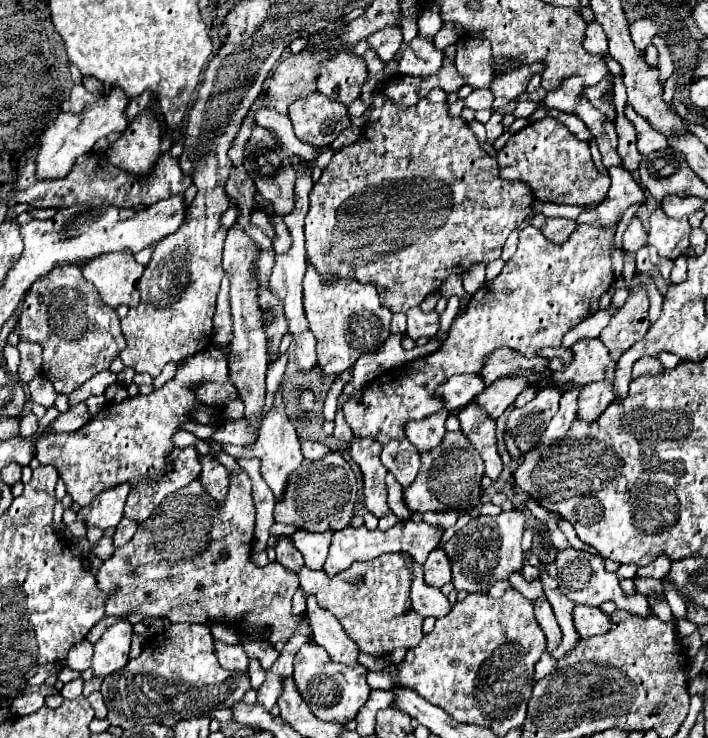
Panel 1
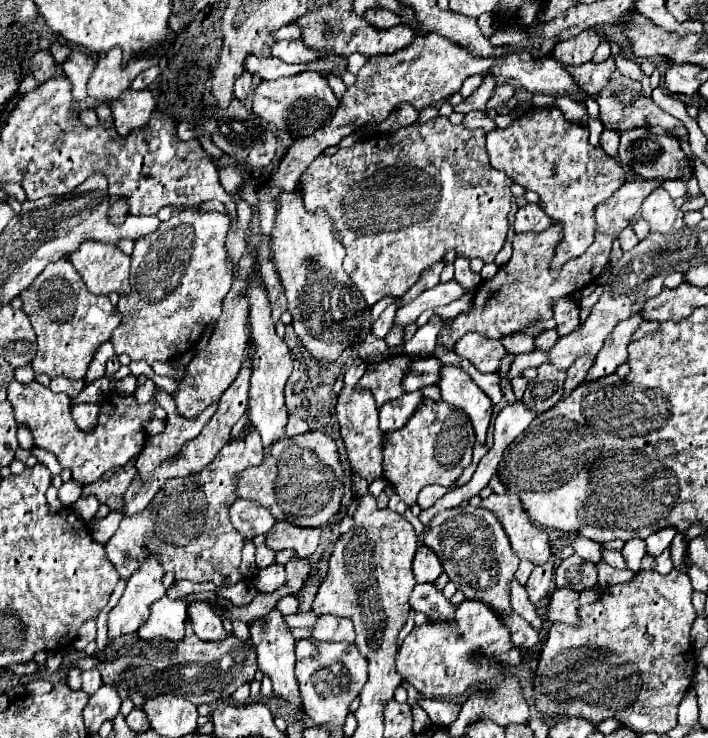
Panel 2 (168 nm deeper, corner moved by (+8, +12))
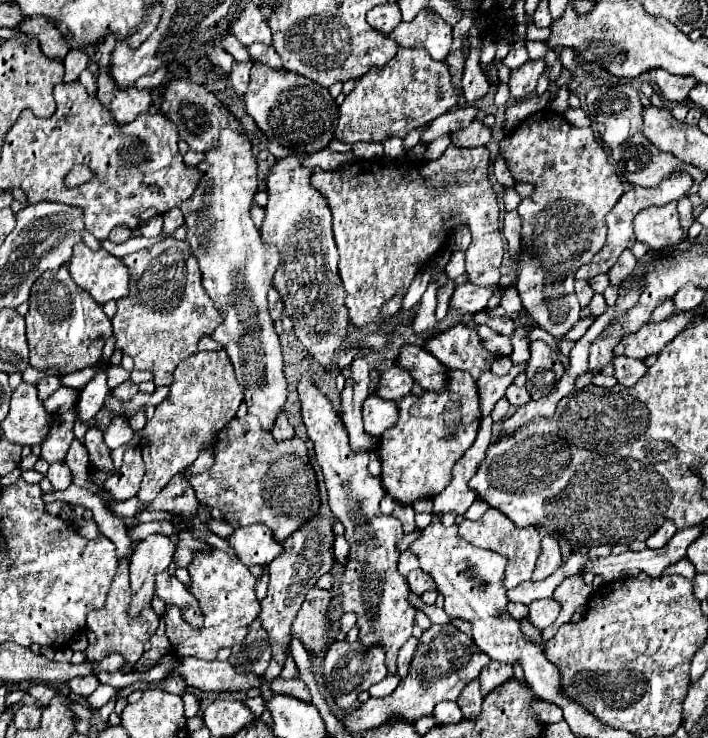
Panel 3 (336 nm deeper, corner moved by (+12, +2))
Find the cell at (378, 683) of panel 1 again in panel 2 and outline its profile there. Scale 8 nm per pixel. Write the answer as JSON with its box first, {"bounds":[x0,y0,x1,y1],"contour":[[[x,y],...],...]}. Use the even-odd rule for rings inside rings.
{"bounds":[396,600,512,698],"contour":[[[464,600],[454,610],[454,620],[428,620],[422,626],[414,626],[414,630],[404,638],[404,646],[400,646],[396,654],[396,672],[412,684],[420,694],[424,696],[436,696],[436,698],[460,698],[466,692],[474,692],[480,688],[492,688],[496,684],[502,668],[506,664],[496,662],[496,656],[506,654],[512,650],[512,634],[508,632],[508,624],[488,608],[488,604],[480,600]]]}

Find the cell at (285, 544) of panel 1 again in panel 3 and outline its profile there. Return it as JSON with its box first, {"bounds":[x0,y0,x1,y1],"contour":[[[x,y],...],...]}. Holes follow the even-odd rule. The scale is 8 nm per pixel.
{"bounds":[294,588,336,658],"contour":[[[312,588],[294,620],[294,638],[300,640],[312,656],[324,658],[324,650],[334,642],[332,632],[336,630],[336,616],[332,616],[332,594],[328,590]]]}

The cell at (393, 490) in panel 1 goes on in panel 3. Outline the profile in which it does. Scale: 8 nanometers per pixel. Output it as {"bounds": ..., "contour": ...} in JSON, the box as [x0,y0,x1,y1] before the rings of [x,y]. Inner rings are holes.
{"bounds":[398,550,420,576],"contour":[[[406,550],[402,556],[400,556],[400,560],[398,560],[398,570],[406,576],[408,572],[412,572],[414,568],[418,568],[420,564],[418,564],[418,556],[414,554],[414,552],[410,552],[410,550]]]}

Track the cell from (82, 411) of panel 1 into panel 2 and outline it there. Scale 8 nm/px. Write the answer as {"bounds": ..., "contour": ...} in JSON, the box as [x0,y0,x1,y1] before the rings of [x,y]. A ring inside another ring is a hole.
{"bounds":[70,404,100,430],"contour":[[[72,404],[70,406],[70,414],[82,430],[92,430],[96,426],[98,410],[100,410],[98,404]]]}

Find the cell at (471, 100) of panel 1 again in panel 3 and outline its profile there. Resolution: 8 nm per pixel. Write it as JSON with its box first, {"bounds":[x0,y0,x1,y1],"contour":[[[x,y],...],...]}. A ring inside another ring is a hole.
{"bounds":[462,38,490,104],"contour":[[[470,38],[470,56],[466,60],[466,68],[464,68],[464,78],[462,78],[462,88],[464,88],[464,96],[466,100],[472,104],[480,98],[484,98],[490,90],[484,72],[480,68],[480,38]]]}

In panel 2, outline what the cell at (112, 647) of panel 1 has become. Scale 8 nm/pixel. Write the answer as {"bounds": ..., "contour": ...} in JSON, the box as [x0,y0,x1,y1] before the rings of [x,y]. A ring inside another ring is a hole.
{"bounds":[108,558,166,642],"contour":[[[148,558],[142,568],[132,574],[132,578],[128,580],[128,586],[120,598],[120,602],[110,610],[108,614],[108,642],[124,636],[124,634],[130,634],[130,632],[136,632],[138,626],[146,620],[148,616],[148,608],[150,604],[154,604],[158,598],[162,598],[166,594],[166,588],[162,588],[162,578],[164,572],[162,572],[162,566],[156,558]]]}

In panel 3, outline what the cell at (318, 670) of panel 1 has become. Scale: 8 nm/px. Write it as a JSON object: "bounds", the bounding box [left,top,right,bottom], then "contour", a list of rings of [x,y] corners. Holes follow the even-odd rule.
{"bounds":[322,642,388,710],"contour":[[[332,642],[324,662],[322,662],[322,680],[328,686],[336,686],[336,704],[340,710],[350,710],[362,690],[368,690],[372,684],[384,680],[388,674],[384,662],[384,650],[380,646],[364,646],[360,642]]]}

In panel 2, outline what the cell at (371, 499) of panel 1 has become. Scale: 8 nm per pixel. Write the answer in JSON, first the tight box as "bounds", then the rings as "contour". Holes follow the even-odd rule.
{"bounds":[336,388,384,482],"contour":[[[344,388],[338,394],[336,404],[336,416],[340,422],[340,434],[348,452],[348,462],[354,470],[354,474],[362,476],[364,480],[374,482],[376,478],[382,478],[382,442],[384,434],[378,428],[378,410],[372,400],[372,394],[368,390],[358,388]]]}

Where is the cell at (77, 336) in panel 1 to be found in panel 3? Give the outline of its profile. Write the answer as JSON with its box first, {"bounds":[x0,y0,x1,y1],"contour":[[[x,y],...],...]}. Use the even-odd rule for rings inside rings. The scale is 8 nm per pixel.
{"bounds":[26,264,112,374],"contour":[[[68,264],[60,266],[60,270],[44,272],[34,282],[28,302],[26,336],[32,368],[60,368],[62,374],[70,374],[86,366],[94,366],[102,358],[102,348],[112,336],[112,322],[104,314],[102,306],[72,280]]]}

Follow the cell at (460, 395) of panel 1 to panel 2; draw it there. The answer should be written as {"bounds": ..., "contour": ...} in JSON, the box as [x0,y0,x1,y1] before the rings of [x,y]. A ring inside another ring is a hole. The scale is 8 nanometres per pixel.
{"bounds":[404,356,442,392],"contour":[[[436,356],[418,358],[412,362],[410,372],[404,376],[404,388],[408,392],[414,392],[414,390],[422,390],[424,386],[438,384],[440,372],[442,372],[442,362]]]}

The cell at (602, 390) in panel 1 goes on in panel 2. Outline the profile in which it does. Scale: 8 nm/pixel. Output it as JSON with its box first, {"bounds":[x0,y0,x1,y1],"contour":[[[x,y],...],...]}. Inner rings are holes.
{"bounds":[586,312,644,380],"contour":[[[638,312],[638,314],[630,316],[628,320],[622,320],[616,324],[612,334],[606,338],[602,350],[596,354],[596,360],[586,374],[586,380],[598,380],[598,378],[610,376],[616,372],[618,364],[628,360],[630,338],[636,332],[636,328],[640,328],[642,322],[644,322],[644,318]]]}

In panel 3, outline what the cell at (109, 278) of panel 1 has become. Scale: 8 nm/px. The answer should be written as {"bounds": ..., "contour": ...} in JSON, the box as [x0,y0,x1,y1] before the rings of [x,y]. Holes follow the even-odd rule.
{"bounds":[70,242,130,304],"contour":[[[82,242],[74,246],[74,254],[70,260],[70,274],[72,274],[74,282],[78,286],[82,286],[84,290],[88,290],[98,304],[106,304],[108,300],[126,298],[130,292],[128,290],[130,274],[128,274],[128,268],[124,266],[124,262],[120,258],[114,258],[106,250],[90,250]]]}

